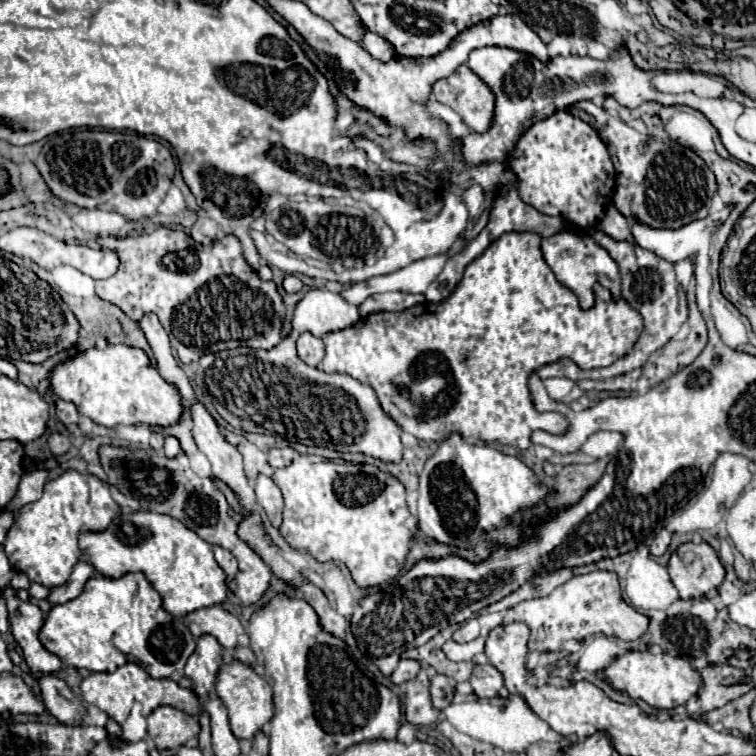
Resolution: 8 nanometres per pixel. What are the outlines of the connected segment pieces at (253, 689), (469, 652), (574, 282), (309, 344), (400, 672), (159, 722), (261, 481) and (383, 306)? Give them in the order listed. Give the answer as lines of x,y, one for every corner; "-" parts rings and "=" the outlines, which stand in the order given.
232,660
230,664
220,664
220,668
216,672
214,692
228,710
230,728
236,738
252,738
262,728
264,722
272,720
274,706
272,706
270,684
262,676
258,676
252,666
240,662
240,660
=
480,636
468,644
458,644
458,642
450,640
450,642
446,642
446,646
442,650
450,660
472,660
474,656
484,654
484,642
486,642
486,636
=
560,232
556,236
544,238
540,242
540,248
542,248
542,256
544,256
546,264
552,268
556,278
566,288
570,288
576,294
582,310
588,310
588,308
594,306
592,286
596,282
600,282
602,286
608,286
612,298
618,300
618,296
620,296
620,276
608,276
608,256
604,256
604,250
600,250
600,246
596,242
578,242
578,234
574,234
574,232
=
306,332
298,338
298,356
308,366
318,366
324,356
324,346
318,344
318,338
314,338
310,332
=
400,660
398,668
392,672
390,680
392,680
394,684
402,684
402,682
408,682
408,680
416,678
418,670
420,670
420,664
418,664
416,660
=
158,706
146,716
146,722
148,736
152,738
158,750
178,748
200,732
198,720
172,706
=
260,474
256,480
256,502
266,510
272,526
280,528
282,524
282,492
274,480
266,474
=
384,292
384,294
372,294
368,296
360,306
360,316
366,318
374,312
400,312
406,308
412,308
414,304
426,302
424,294
404,294
404,292

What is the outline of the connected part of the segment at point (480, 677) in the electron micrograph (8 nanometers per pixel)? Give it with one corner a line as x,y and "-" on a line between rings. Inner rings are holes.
476,664
470,676
470,684
478,698
494,698
504,686
504,680
492,664

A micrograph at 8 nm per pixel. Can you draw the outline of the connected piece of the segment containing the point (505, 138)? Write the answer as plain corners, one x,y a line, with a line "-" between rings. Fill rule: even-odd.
486,46
470,52
468,66
478,74
496,94
496,114
494,124
484,134
470,134
462,138
462,154
468,164
478,162
506,162
512,154
518,138
526,132
536,120
550,116
550,94
578,94
582,88
574,88
574,78
570,78
570,62
576,58
554,58
542,62
532,54
524,54
512,48
-
554,74
558,74
558,84
554,84

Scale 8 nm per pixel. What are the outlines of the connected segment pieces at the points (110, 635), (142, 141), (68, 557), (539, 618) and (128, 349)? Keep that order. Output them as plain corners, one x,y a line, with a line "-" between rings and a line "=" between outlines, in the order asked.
96,574
78,598
50,608
40,630
40,642
66,666
114,672
118,666
134,662
152,678
168,678
184,670
186,658
194,652
190,630
182,620
162,610
162,600
144,574
124,574
120,578
=
66,130
50,136
36,166
48,188
66,202
82,208
114,210
128,220
154,216
174,178
174,160
166,146
136,132
=
64,470
56,478
44,484
44,494
40,500
30,502
18,510
14,524
10,526
4,552
14,570
24,572
32,582
42,586
62,586
82,554
78,550
78,532
106,530
120,508
110,496
106,482
92,474
80,474
76,470
=
598,570
598,572
584,574
584,576
574,576
572,580
568,580
562,586
558,586
556,590
552,590
552,594
548,594
544,598
532,598
532,600
518,602
518,606
510,608
506,612
506,616
502,618
502,624
510,624
510,622
524,622
524,624
528,624
528,628
530,628
528,650
554,652
566,640
584,640
584,638
588,638
588,636
592,636
596,632
604,632
606,636
616,636
620,640
638,640
648,630
648,622
650,620
648,620
648,616
636,612
632,606
628,606
622,600
618,576
614,572
602,572
602,570
=
94,346
66,358
50,370
50,388
58,398
72,402
82,416
108,428
116,424
132,426
138,422
170,426
178,422
182,414
178,390
158,374
144,350
132,346

